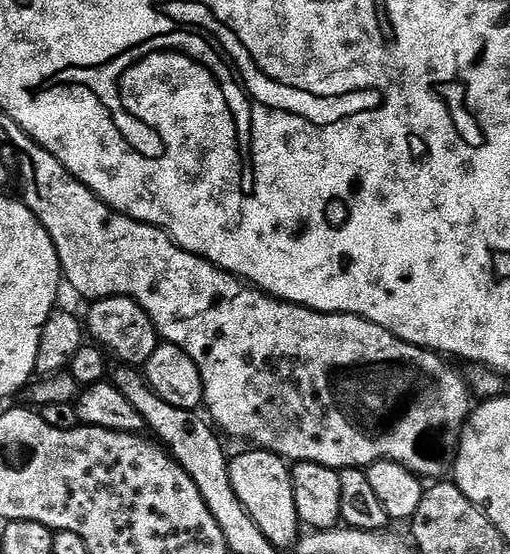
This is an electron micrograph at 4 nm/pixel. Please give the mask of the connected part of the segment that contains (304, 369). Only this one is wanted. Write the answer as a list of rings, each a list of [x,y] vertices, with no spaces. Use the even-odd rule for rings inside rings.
[[[27,134],[23,138],[23,171],[18,174],[22,177],[27,174],[27,187],[21,190],[22,201],[39,217],[39,223],[49,232],[53,244],[59,253],[59,269],[62,277],[86,300],[96,298],[132,298],[143,307],[143,311],[153,320],[155,330],[163,342],[172,342],[181,348],[197,364],[203,381],[203,401],[210,421],[224,435],[231,438],[248,438],[248,443],[256,447],[271,450],[284,460],[297,462],[316,462],[325,464],[334,470],[348,470],[351,466],[366,468],[375,462],[396,462],[406,470],[412,470],[424,480],[439,480],[443,474],[452,469],[455,464],[455,455],[459,452],[459,438],[463,435],[463,428],[467,425],[473,411],[473,393],[467,384],[467,379],[450,366],[450,361],[444,360],[436,351],[422,350],[408,342],[402,342],[385,328],[373,324],[369,320],[359,318],[355,314],[323,314],[320,310],[310,310],[307,306],[296,306],[294,302],[284,302],[272,298],[254,286],[244,285],[234,274],[220,270],[212,262],[190,254],[171,240],[170,234],[158,226],[150,226],[148,222],[139,222],[130,218],[128,214],[106,206],[95,193],[85,184],[81,184],[65,167],[58,162],[45,148],[41,148]]]

